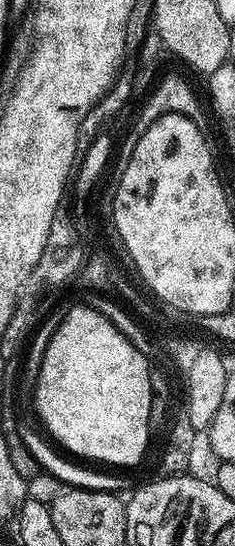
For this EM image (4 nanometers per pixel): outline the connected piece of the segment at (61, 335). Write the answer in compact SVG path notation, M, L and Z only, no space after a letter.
M73 310L73 314L67 314L63 324L50 334L53 335L50 336L49 343L45 346L45 355L41 358L41 371L37 374L37 414L45 421L46 428L53 433L52 441L54 443L62 442L70 450L70 452L68 451L70 455L78 454L78 456L73 456L81 460L94 458L97 461L94 463L110 462L113 465L110 467L113 468L121 468L125 462L133 462L133 458L137 458L137 454L141 454L141 446L145 446L145 414L149 414L149 382L145 382L145 362L141 362L141 358L137 358L135 351L129 350L127 343L121 342L121 338L117 338L117 330L113 330L113 326L109 326L109 322L101 322L101 318L97 318L97 314L89 314L89 310Z

